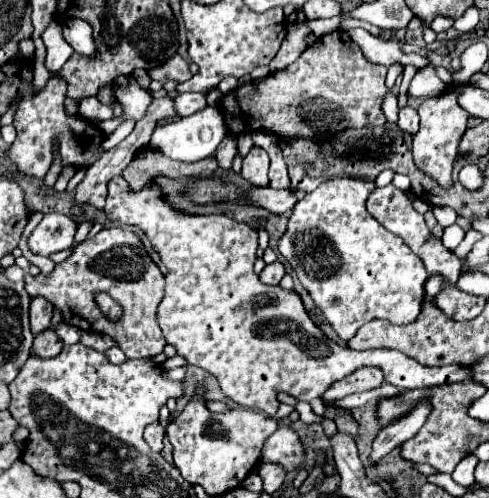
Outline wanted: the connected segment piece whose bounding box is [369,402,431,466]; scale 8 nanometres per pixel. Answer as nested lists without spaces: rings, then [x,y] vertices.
[[[419,402],[407,416],[403,416],[401,420],[397,420],[395,424],[387,426],[385,430],[381,430],[373,442],[373,452],[369,456],[371,464],[375,466],[385,454],[389,454],[393,448],[401,446],[403,442],[407,442],[409,438],[413,438],[419,428],[423,426],[423,422],[429,416],[429,402]]]

